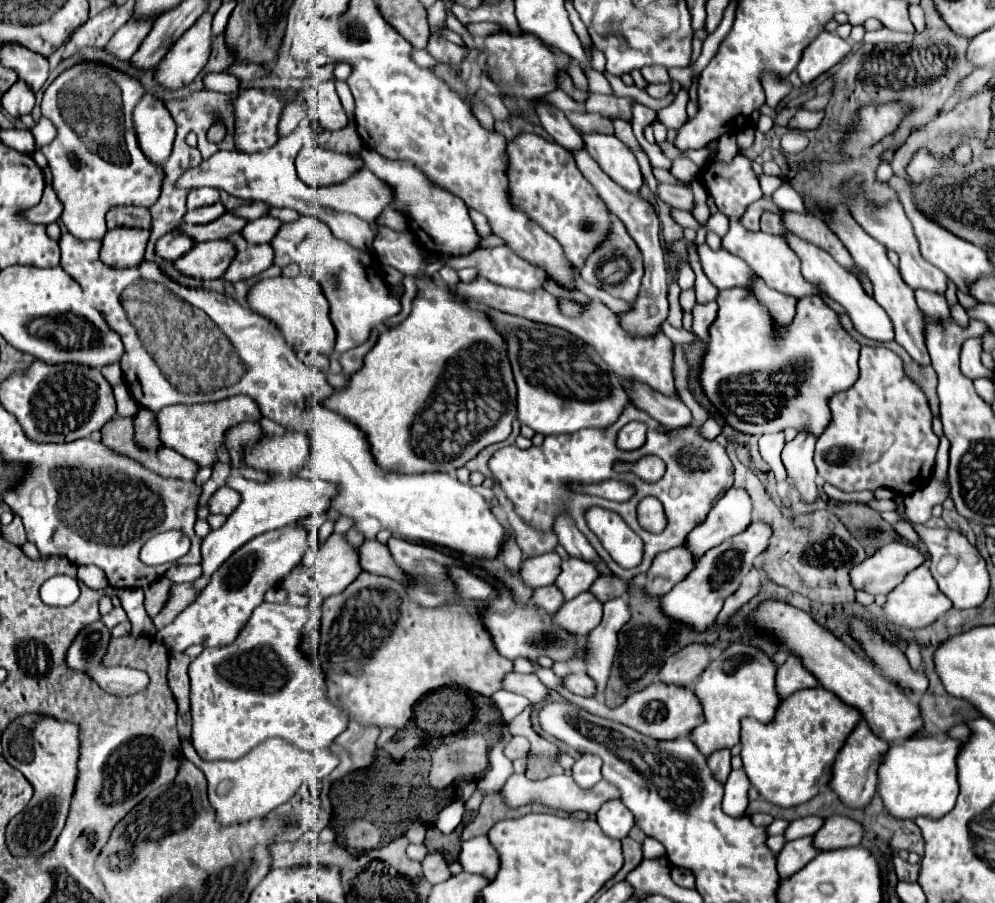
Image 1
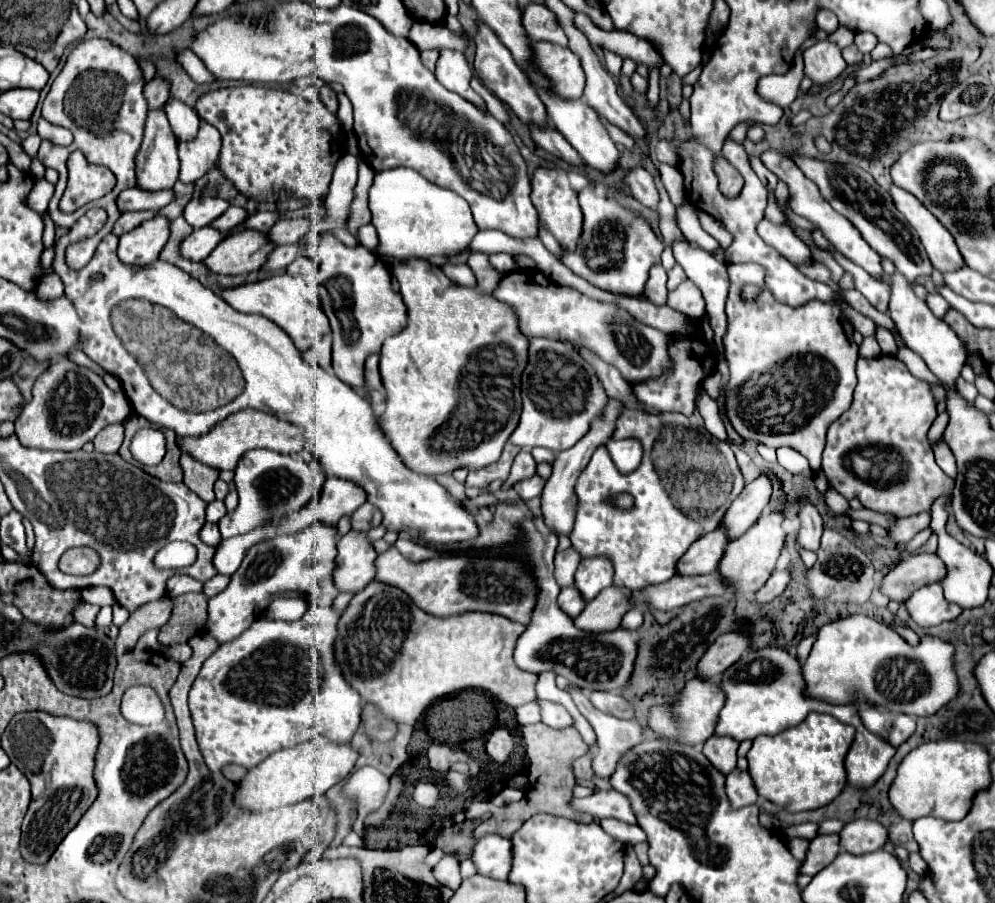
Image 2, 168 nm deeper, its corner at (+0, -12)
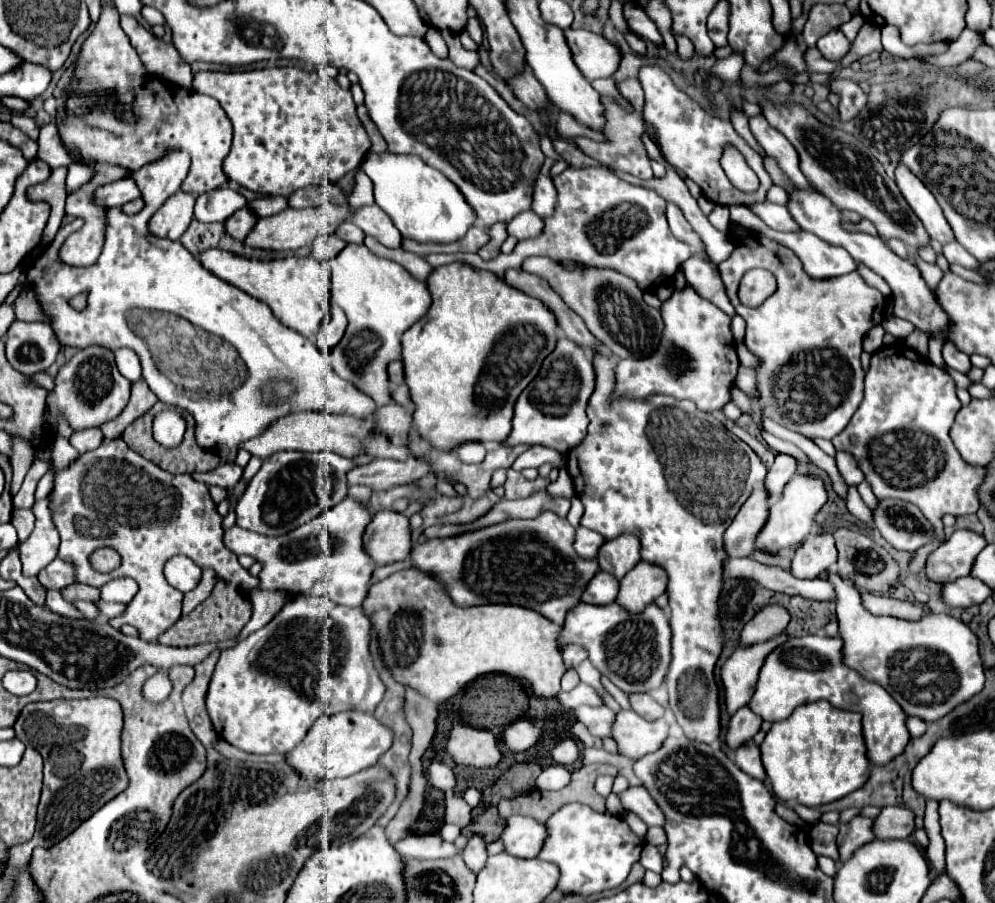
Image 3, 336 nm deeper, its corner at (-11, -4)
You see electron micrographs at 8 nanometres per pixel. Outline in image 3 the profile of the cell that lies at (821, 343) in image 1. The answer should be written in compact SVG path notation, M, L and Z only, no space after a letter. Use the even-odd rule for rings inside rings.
M741 236L729 260L719 264L719 272L731 304L735 306L737 314L743 316L747 322L745 346L763 360L757 372L757 388L761 392L763 416L769 416L785 428L799 432L807 438L835 438L849 424L851 416L863 400L865 374L859 356L863 352L863 336L869 332L869 328L877 324L875 312L879 310L879 306L883 306L883 294L877 288L869 286L857 270L837 278L815 280L805 274L805 270L801 268L801 260L795 256L793 250L765 236ZM751 268L765 268L777 280L777 290L759 308L747 308L737 298L739 282L743 274Z

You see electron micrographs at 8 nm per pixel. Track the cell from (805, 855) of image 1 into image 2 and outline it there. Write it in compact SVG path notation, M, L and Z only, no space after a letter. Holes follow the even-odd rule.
M838 834L816 836L814 840L810 840L810 846L806 850L806 858L800 864L800 874L806 874L806 876L818 874L824 866L828 866L836 858L838 852L840 852Z

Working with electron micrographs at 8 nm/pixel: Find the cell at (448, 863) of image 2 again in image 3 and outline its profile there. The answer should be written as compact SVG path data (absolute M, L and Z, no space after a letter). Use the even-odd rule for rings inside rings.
M477 834L471 836L469 844L463 850L463 860L471 868L471 872L475 872L475 874L485 866L485 862L487 862L487 844L481 836L477 836Z

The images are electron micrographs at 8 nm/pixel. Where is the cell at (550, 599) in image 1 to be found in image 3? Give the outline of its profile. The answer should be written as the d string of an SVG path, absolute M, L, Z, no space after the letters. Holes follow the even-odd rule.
M597 572L595 578L587 584L585 592L583 592L583 602L587 604L611 604L617 598L619 592L619 580L609 576L609 572Z

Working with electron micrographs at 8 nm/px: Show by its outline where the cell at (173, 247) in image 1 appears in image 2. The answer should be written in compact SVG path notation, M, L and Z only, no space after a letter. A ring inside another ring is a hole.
M206 226L200 230L194 230L190 236L184 238L184 244L180 244L180 256L192 262L202 262L214 248L216 244L224 238L222 232Z

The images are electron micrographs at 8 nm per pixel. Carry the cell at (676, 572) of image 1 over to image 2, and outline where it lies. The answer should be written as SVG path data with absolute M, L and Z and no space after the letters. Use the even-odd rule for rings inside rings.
M720 528L702 536L676 562L676 574L678 576L704 576L708 572L714 572L724 554L726 542L728 540Z

